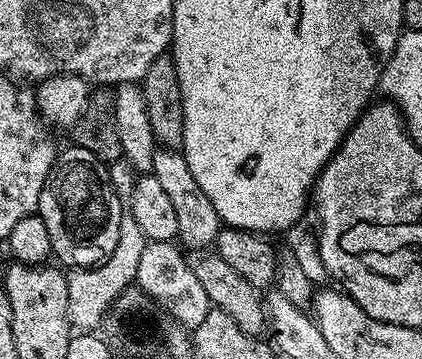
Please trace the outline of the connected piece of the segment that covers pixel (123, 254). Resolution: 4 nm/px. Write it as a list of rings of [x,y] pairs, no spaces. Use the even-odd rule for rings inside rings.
[[[130,213],[122,214],[119,241],[116,242],[111,257],[95,268],[76,268],[68,274],[69,320],[76,328],[83,331],[93,331],[104,322],[116,299],[120,297],[124,290],[134,284],[140,258],[148,242],[133,215]]]

